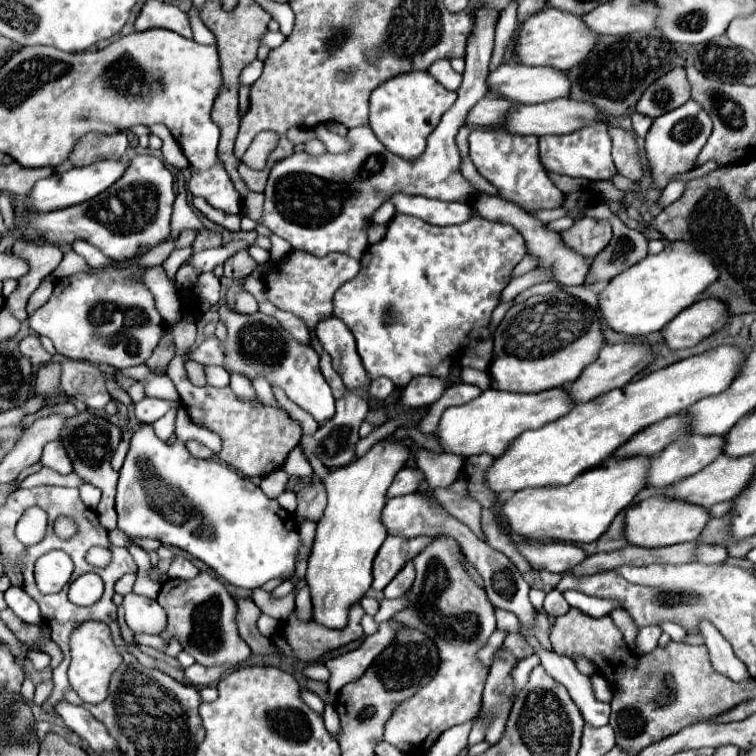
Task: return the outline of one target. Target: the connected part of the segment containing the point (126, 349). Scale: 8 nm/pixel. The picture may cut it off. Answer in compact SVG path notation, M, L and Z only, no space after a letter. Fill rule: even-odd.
M99 268L91 274L75 274L57 282L47 304L29 316L29 326L39 336L51 338L59 354L93 364L109 364L117 370L143 364L167 330L155 308L155 298L139 280L145 268Z

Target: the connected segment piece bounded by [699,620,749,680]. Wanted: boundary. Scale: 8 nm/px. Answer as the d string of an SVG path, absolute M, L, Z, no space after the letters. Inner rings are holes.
M709 620L699 622L699 632L705 638L705 646L709 648L709 654L711 654L711 664L717 672L721 672L723 676L729 676L731 680L749 678L745 664L733 654L731 644L721 636L721 632Z

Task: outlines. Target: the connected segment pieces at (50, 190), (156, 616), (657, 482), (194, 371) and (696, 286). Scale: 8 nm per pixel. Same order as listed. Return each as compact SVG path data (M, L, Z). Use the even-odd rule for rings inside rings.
M97 160L89 166L81 168L71 168L63 172L61 176L53 174L45 180L39 180L33 188L33 192L27 198L27 210L57 210L57 208L67 208L69 204L81 204L85 200L91 200L93 196L105 192L109 186L113 186L129 168L129 160Z
M131 592L125 596L123 606L127 626L135 634L161 634L165 630L167 614L155 600Z
M681 436L651 460L647 486L663 488L677 484L709 466L723 454L723 448L725 436Z
M187 366L187 374L193 380L193 384L197 384L197 386L205 386L207 384L205 366Z
M677 240L665 246L661 254L649 254L633 268L615 276L599 294L601 318L607 326L629 336L645 336L661 330L679 312L695 304L705 288L719 278L713 260L695 246Z

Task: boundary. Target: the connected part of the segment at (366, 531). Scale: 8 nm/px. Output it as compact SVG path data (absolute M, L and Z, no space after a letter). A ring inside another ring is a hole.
M379 440L365 456L339 470L327 470L317 456L305 454L313 472L325 482L329 504L317 524L313 554L307 568L307 584L313 600L313 620L327 628L343 628L349 604L359 602L371 586L371 564L377 548L387 538L381 512L387 504L387 490L395 474L407 464L411 448L403 440Z

